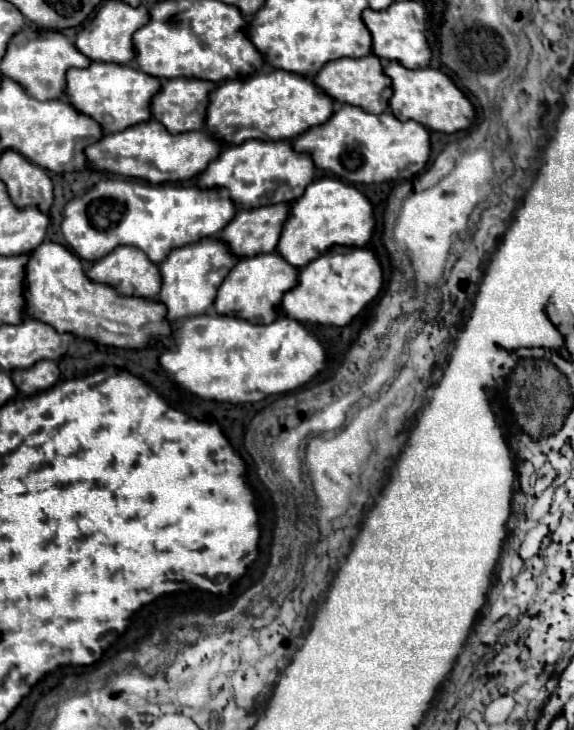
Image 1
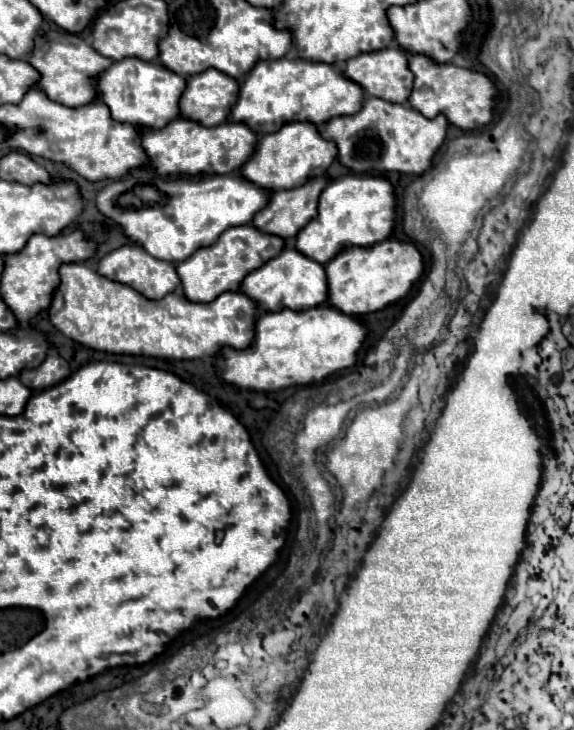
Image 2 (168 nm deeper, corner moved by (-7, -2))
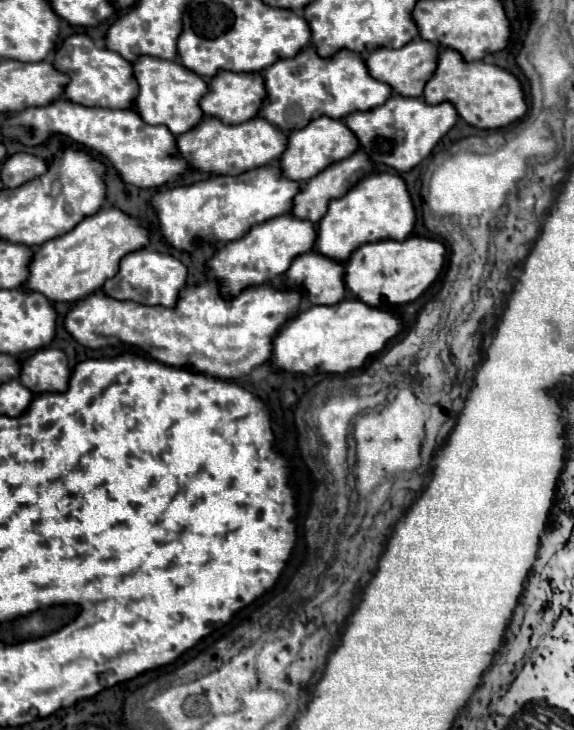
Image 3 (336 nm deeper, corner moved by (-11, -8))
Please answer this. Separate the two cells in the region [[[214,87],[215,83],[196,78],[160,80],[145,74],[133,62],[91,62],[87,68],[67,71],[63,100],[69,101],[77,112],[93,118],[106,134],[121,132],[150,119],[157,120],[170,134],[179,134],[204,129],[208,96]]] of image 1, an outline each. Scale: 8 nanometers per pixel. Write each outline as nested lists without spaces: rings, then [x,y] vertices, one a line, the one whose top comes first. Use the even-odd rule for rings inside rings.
[[[91,62],[87,68],[70,68],[67,71],[63,100],[69,101],[77,112],[93,118],[104,133],[110,134],[152,119],[150,104],[154,94],[160,90],[160,83],[160,79],[145,74],[133,62]]]
[[[172,78],[161,80],[160,90],[155,93],[150,104],[151,117],[162,124],[170,134],[179,134],[204,129],[204,120],[209,104],[209,94],[215,83],[196,78]]]

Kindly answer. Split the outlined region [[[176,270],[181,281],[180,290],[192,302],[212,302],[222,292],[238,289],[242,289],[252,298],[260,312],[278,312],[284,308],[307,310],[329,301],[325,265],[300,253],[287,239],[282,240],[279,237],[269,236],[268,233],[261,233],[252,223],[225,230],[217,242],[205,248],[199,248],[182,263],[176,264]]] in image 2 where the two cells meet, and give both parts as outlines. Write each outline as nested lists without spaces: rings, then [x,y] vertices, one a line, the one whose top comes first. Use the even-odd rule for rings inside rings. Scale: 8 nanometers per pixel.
[[[252,223],[229,228],[217,242],[199,248],[182,263],[176,264],[181,281],[180,290],[192,302],[212,302],[222,292],[241,289],[242,281],[248,274],[279,256],[288,244],[287,239],[282,240],[279,237],[269,236],[268,233],[261,233]]]
[[[289,243],[279,256],[253,270],[242,281],[241,289],[257,304],[260,312],[278,312],[284,308],[307,310],[329,301],[325,265],[315,262]]]

